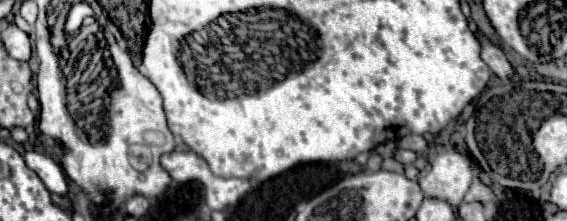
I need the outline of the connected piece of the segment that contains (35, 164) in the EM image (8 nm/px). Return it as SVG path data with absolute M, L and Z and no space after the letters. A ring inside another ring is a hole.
M28 151L28 153L24 153L24 159L26 159L26 165L42 179L42 183L46 185L46 189L50 193L56 193L62 197L68 195L66 173L52 157L42 155L38 151Z

